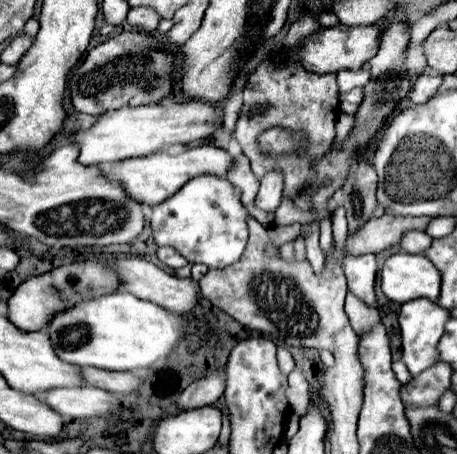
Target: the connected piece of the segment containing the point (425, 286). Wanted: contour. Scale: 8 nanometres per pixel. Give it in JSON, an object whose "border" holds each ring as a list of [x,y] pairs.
{"border":[[[398,252],[390,256],[382,268],[382,292],[386,298],[404,304],[416,298],[438,300],[440,272],[424,254]]]}

